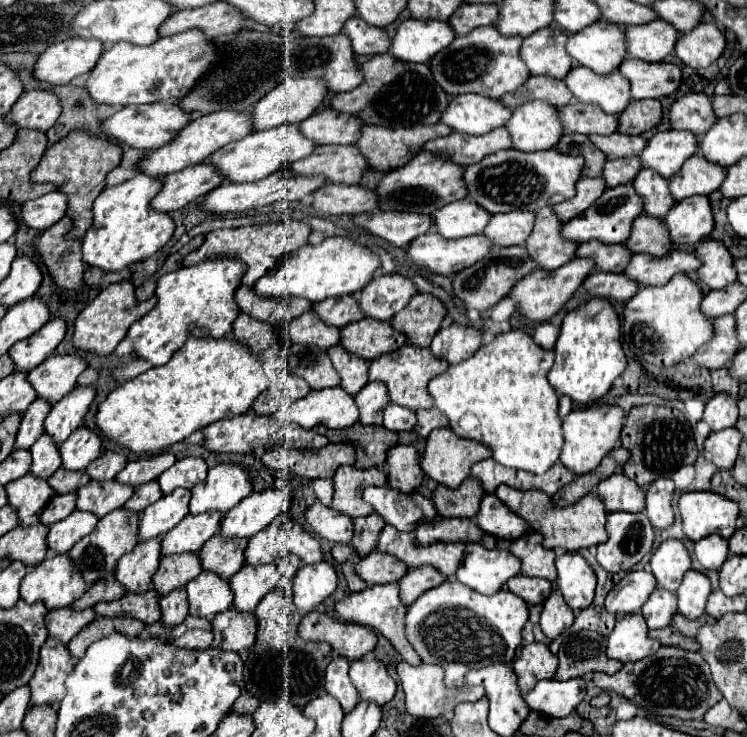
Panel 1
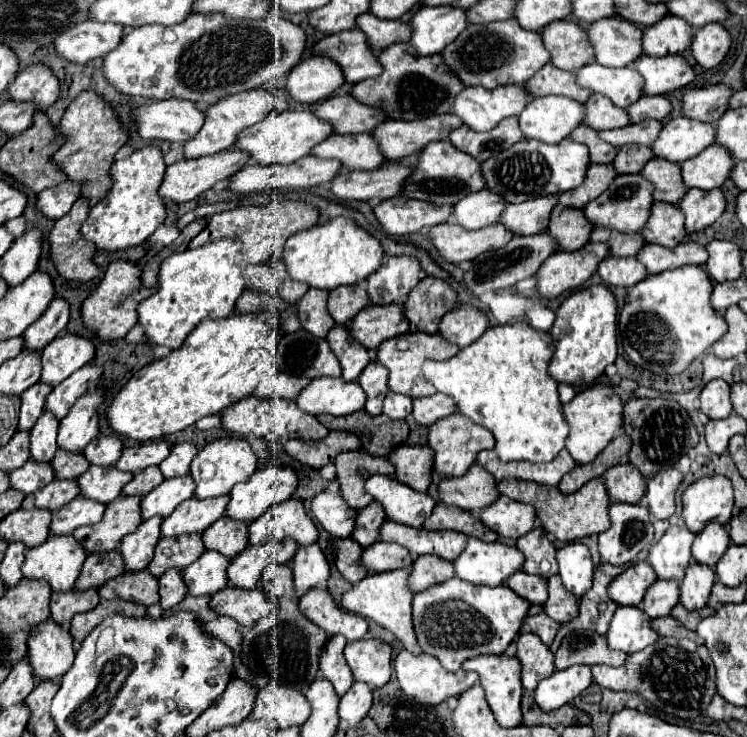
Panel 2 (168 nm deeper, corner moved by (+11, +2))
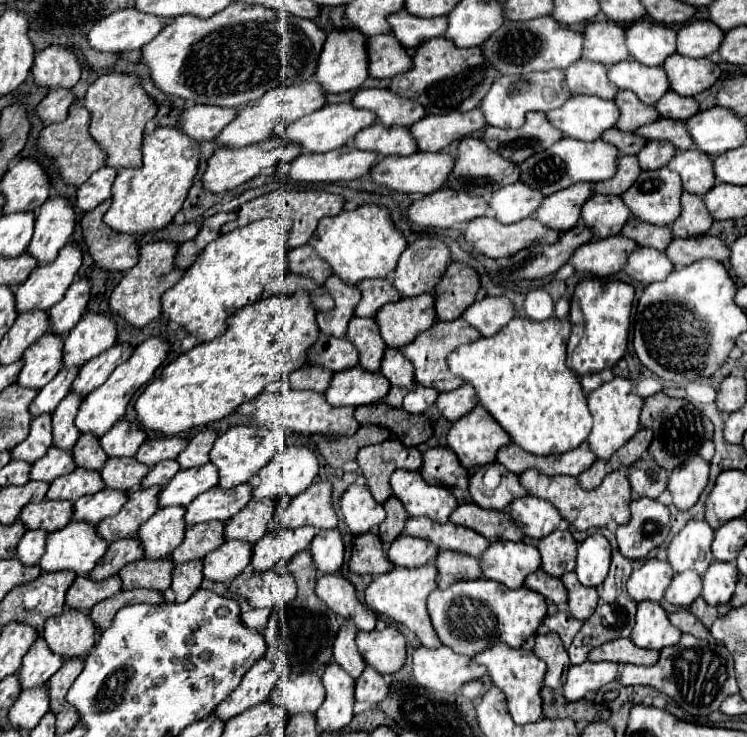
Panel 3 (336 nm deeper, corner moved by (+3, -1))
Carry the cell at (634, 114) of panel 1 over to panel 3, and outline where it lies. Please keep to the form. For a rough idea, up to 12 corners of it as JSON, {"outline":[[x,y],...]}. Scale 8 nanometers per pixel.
{"outline":[[667,92],[655,104],[659,118],[687,120],[697,102]]}

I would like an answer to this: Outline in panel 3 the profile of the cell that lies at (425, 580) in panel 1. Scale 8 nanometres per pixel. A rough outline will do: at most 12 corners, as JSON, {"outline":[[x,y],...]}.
{"outline":[[441,550],[435,566],[441,590],[481,576],[477,558]]}

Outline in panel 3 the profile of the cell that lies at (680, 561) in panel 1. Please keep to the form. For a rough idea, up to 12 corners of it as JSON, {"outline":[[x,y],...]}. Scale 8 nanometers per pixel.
{"outline":[[689,520],[667,546],[673,572],[711,564],[713,528]]}

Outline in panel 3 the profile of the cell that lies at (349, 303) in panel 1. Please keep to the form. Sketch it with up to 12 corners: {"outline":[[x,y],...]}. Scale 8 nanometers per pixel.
{"outline":[[389,278],[361,280],[355,316],[373,318],[399,300]]}

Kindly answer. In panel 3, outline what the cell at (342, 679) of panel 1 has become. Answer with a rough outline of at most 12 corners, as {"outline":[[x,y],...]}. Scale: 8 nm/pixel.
{"outline":[[345,620],[333,658],[353,680],[365,668],[355,646],[355,626]]}

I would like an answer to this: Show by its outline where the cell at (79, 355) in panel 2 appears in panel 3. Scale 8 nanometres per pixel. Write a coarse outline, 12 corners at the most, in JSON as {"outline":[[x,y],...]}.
{"outline":[[87,312],[67,334],[63,368],[81,368],[115,344],[115,322]]}

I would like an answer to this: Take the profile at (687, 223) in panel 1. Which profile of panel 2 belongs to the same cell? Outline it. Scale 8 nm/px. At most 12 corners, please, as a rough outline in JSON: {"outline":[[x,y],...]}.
{"outline":[[689,189],[679,203],[687,233],[725,211],[721,189]]}

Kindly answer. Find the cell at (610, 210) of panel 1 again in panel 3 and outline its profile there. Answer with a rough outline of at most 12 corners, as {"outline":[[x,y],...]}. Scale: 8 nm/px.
{"outline":[[641,172],[621,194],[631,218],[669,226],[681,212],[681,180]]}

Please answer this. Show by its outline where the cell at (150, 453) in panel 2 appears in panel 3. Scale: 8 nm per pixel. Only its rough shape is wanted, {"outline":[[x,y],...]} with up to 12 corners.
{"outline":[[179,436],[147,440],[135,460],[153,468],[175,460],[187,440]]}

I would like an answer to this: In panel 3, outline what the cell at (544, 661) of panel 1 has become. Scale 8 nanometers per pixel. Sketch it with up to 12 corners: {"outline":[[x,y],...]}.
{"outline":[[553,632],[537,636],[533,652],[547,664],[543,684],[565,682],[569,656]]}

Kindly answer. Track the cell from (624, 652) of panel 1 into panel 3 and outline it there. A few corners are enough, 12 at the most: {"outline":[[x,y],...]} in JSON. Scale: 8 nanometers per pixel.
{"outline":[[659,602],[637,604],[629,638],[639,648],[675,646],[681,632],[669,626]]}

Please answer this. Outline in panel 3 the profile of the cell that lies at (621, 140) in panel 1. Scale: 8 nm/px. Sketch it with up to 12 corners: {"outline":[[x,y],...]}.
{"outline":[[669,118],[637,128],[645,140],[663,140],[677,150],[691,148],[683,122]]}

